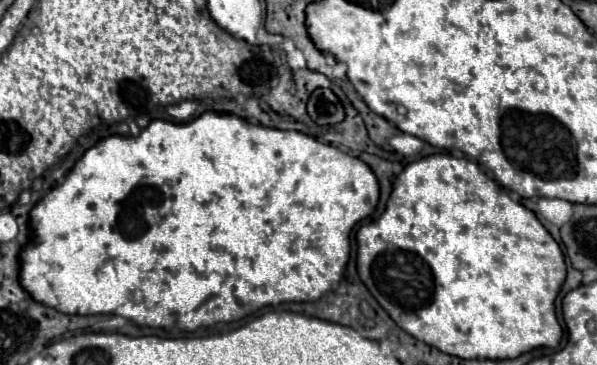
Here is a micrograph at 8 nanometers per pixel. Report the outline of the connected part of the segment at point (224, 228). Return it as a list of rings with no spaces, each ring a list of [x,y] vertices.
[[[206,111],[188,123],[152,121],[138,137],[112,135],[88,149],[66,175],[64,183],[54,187],[42,201],[34,205],[30,211],[34,239],[24,249],[20,281],[24,281],[24,289],[28,289],[36,301],[44,301],[44,305],[52,305],[54,309],[70,315],[114,313],[132,319],[138,325],[182,331],[196,331],[198,327],[208,327],[214,323],[240,321],[262,307],[280,305],[286,301],[318,301],[324,293],[336,289],[350,259],[350,231],[358,221],[374,213],[378,197],[378,179],[362,159],[352,157],[334,145],[320,143],[310,135],[250,125],[238,115],[214,111]]]

